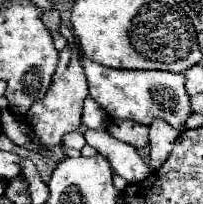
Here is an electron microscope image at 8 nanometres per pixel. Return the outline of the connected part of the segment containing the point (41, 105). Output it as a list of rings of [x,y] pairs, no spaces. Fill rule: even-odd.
[[[67,43],[65,49],[59,53],[59,65],[57,65],[57,71],[53,75],[49,91],[25,115],[27,123],[31,125],[31,129],[41,139],[43,145],[47,145],[47,147],[61,145],[61,139],[65,133],[81,127],[81,109],[83,109],[83,101],[87,95],[89,95],[89,91],[87,91],[87,79],[83,73],[83,65],[81,65],[79,47]]]

